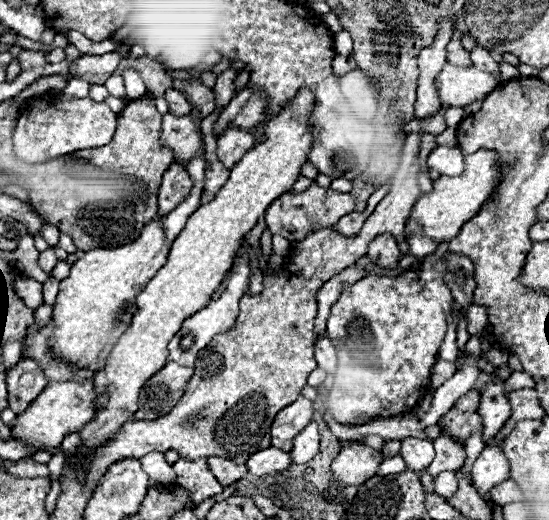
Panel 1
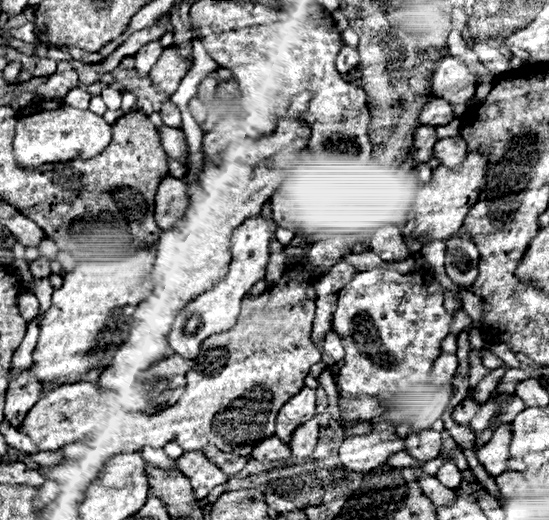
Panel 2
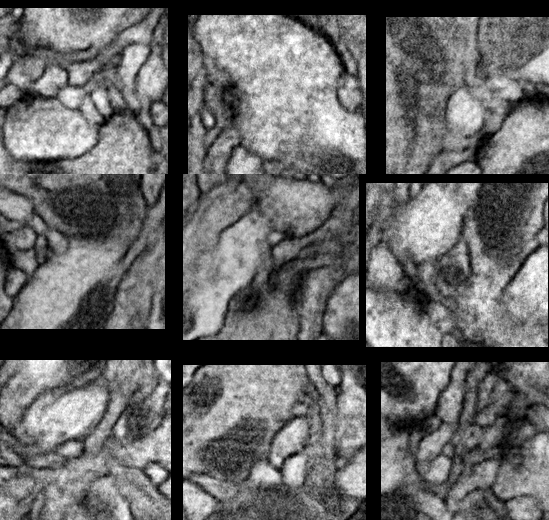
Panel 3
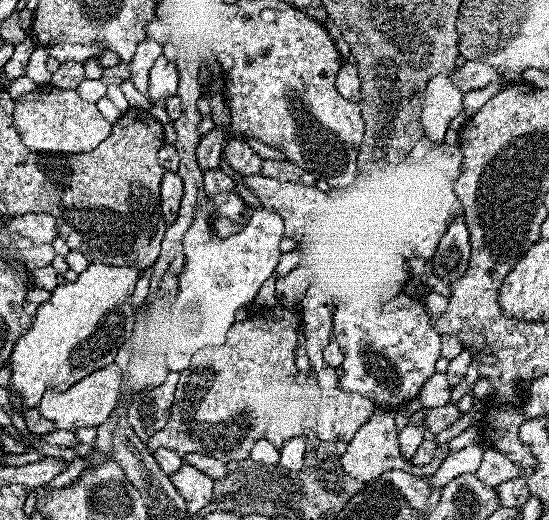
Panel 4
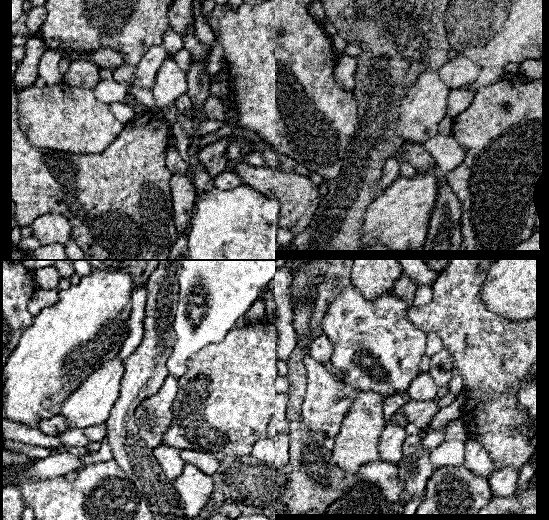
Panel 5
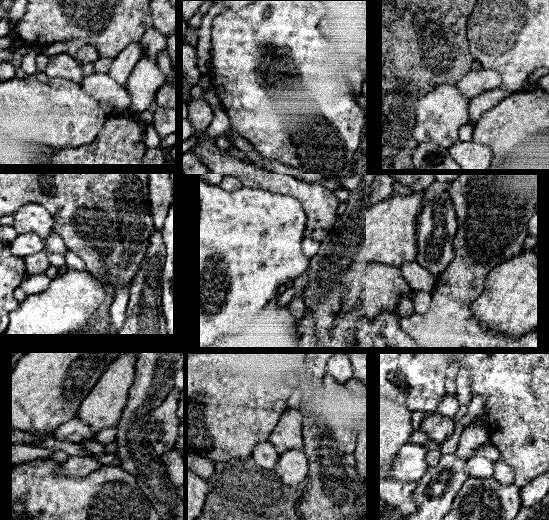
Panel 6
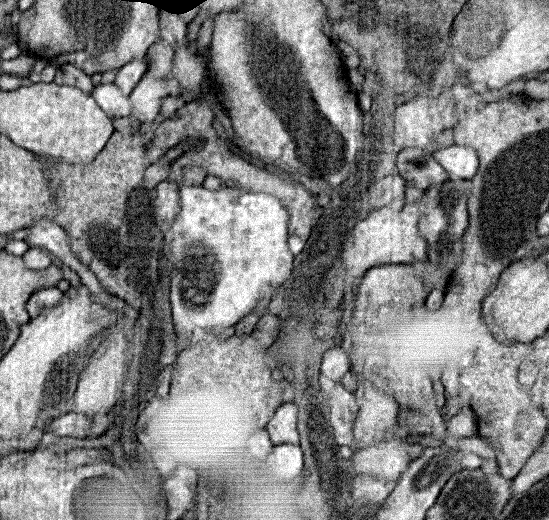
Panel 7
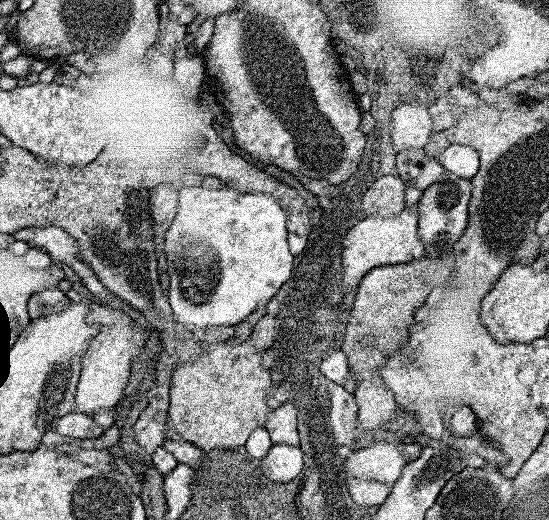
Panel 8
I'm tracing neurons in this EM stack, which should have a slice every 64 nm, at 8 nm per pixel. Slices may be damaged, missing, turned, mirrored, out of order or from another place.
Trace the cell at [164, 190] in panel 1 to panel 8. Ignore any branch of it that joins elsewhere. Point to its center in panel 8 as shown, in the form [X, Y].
[163, 200]

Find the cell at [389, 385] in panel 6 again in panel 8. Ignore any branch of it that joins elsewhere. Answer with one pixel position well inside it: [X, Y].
[413, 394]

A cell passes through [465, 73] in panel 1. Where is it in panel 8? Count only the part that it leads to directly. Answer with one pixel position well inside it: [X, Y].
[412, 126]

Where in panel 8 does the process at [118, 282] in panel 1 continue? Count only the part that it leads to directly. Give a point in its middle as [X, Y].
[32, 387]

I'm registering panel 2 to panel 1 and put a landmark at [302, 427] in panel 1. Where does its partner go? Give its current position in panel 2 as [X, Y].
[307, 418]

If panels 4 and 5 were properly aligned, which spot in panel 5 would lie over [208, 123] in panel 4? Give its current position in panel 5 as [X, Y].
[219, 122]

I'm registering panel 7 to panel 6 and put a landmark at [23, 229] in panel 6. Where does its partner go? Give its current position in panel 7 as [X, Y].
[33, 242]

